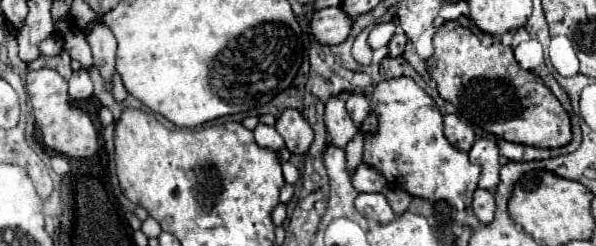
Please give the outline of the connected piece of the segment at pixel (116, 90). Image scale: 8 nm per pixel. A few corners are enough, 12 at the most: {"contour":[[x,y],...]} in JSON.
{"contour":[[117,72],[113,76],[112,94],[118,102],[128,96]]}

